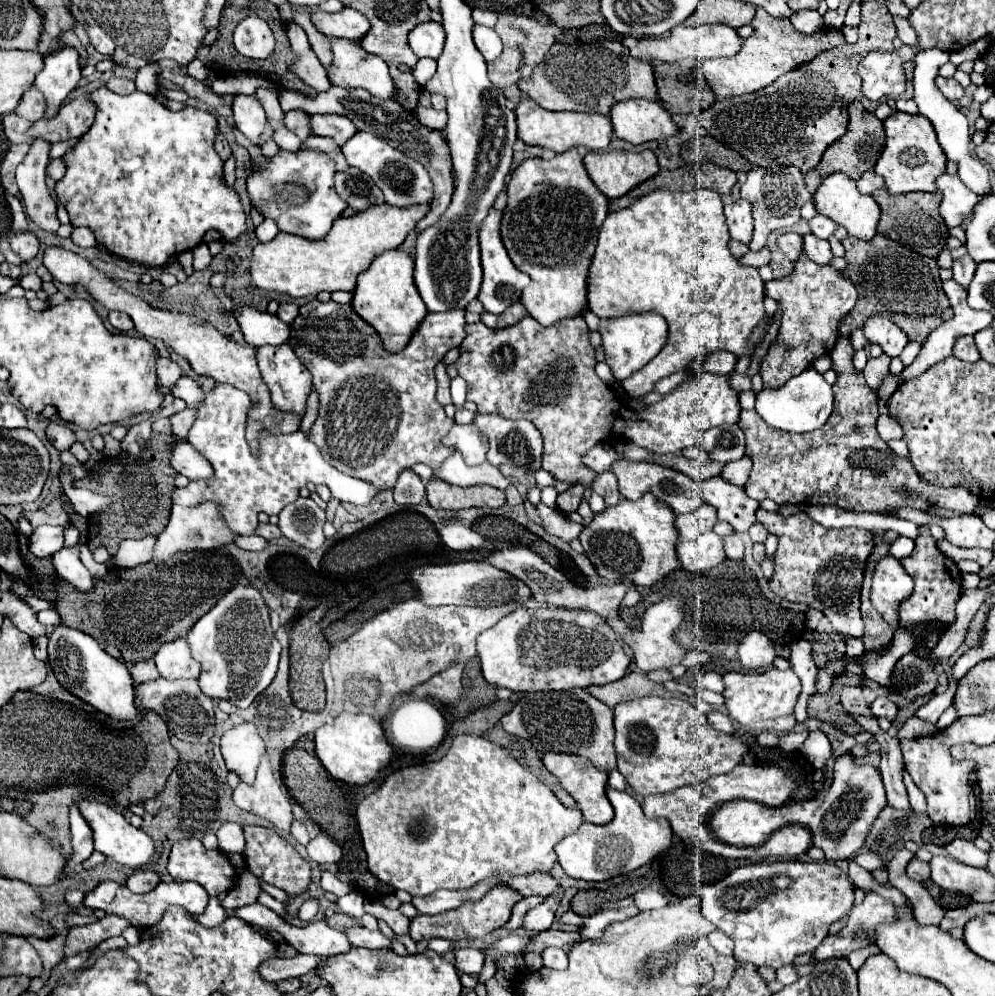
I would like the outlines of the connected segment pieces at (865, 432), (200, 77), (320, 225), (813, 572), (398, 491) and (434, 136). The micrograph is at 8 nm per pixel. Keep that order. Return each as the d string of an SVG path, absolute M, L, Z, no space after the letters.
M839 337L835 349L831 351L833 369L839 375L833 385L835 393L835 409L829 421L811 433L787 433L781 429L771 429L759 413L741 411L739 427L747 437L747 455L753 459L751 475L745 483L745 493L751 499L773 499L775 503L803 503L803 505L837 505L847 511L891 511L895 507L913 507L927 511L927 507L919 501L903 501L895 489L907 485L911 493L919 493L939 509L953 509L957 513L973 513L979 497L975 497L969 489L963 487L939 487L923 481L913 467L909 457L899 457L891 451L891 467L887 463L883 469L877 467L879 459L865 459L865 449L873 449L879 453L889 453L887 443L879 437L875 429L877 421L877 395L867 387L863 373L853 367L853 345L849 337Z
M195 58L187 66L187 72L191 77L196 79L197 81L203 82L205 81L207 75L209 74L209 69L205 67L202 61Z
M309 149L297 153L279 151L273 159L269 159L265 171L251 171L247 191L251 203L257 205L265 217L275 219L281 231L319 241L329 233L333 221L347 209L347 203L335 191L333 177L335 161L325 153Z
M759 509L755 517L767 525L769 533L779 535L771 589L789 601L801 601L821 609L839 633L847 637L863 637L865 625L859 613L859 585L863 581L865 561L873 549L871 531L855 527L827 529L805 513L795 513L783 519L777 513Z
M405 469L395 485L395 503L397 505L417 505L425 499L425 485L419 475L415 475L411 469Z
M331 87L325 93L319 93L313 99L305 99L301 93L295 91L281 91L281 109L283 111L291 111L291 109L303 109L309 115L313 113L321 113L321 115L345 115L353 121L353 125L359 131L367 131L373 133L381 139L385 139L391 147L407 153L409 157L415 157L417 161L421 161L423 165L427 165L425 169L429 171L433 185L435 185L435 201L431 203L429 213L417 223L417 231L425 231L427 227L435 225L441 215L447 211L449 203L451 203L451 195L453 195L453 177L451 177L451 155L449 155L449 147L443 141L443 137L439 137L439 133L423 127L417 117L411 117L411 113L407 113L407 109L403 109L399 103L395 101L375 101L375 97L371 97L367 91L363 89L339 89L339 87Z

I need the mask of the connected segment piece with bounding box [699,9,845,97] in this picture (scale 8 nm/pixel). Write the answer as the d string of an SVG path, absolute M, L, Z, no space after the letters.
M757 9L755 17L751 21L751 27L753 27L753 35L743 41L743 47L737 55L725 57L725 59L707 59L707 61L699 63L703 77L707 79L711 91L717 97L735 97L735 95L755 93L755 91L771 85L779 75L795 69L801 63L815 59L817 53L845 43L845 39L841 39L843 37L841 31L837 31L837 29L827 27L827 29L819 29L813 35L805 35L805 33L795 31L795 27L791 25L789 19L771 17L765 9Z

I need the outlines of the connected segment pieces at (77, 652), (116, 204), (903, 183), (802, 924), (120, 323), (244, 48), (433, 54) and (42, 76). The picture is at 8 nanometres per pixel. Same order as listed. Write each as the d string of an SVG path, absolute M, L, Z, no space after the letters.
M63 623L55 625L47 637L51 669L57 681L67 691L91 703L95 709L107 713L113 719L133 719L137 715L137 707L133 703L133 679L121 661L113 659L107 651L103 651L93 637Z
M107 87L93 91L93 101L97 105L95 125L65 153L67 173L55 187L75 227L93 229L97 243L111 253L151 267L161 267L171 255L195 249L209 229L219 231L227 243L235 243L247 233L239 195L225 183L223 161L213 149L217 121L211 113L195 107L175 113L149 93L133 91L131 95L117 95Z
M893 111L893 115L887 117L883 123L887 133L887 143L883 155L875 165L875 173L885 179L885 189L893 195L909 193L909 191L935 193L937 191L935 179L945 173L947 157L935 137L935 129L931 121L927 121L921 115Z
M775 861L775 863L751 863L733 869L725 879L703 885L697 895L701 897L701 913L719 931L729 935L735 943L733 957L739 963L753 963L757 967L769 965L773 969L793 965L793 959L801 953L813 951L825 937L831 923L839 921L851 911L855 887L847 873L829 861Z
M109 311L109 323L119 331L131 331L133 329L131 317L127 313L121 313L121 311Z
M252 15L237 25L233 43L241 55L251 59L265 59L273 53L275 38L266 21Z
M435 21L421 23L409 33L409 47L417 57L439 59L439 55L443 53L443 45L445 45L445 31Z
M61 45L45 57L45 67L35 77L35 87L45 95L47 113L45 117L53 117L59 105L67 99L67 95L77 87L81 79L81 65L77 49L69 45Z

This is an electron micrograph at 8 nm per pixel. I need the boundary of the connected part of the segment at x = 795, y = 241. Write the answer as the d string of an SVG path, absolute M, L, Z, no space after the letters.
M785 233L779 237L779 249L791 259L791 261L797 261L799 255L803 253L803 237L797 235L797 233Z

